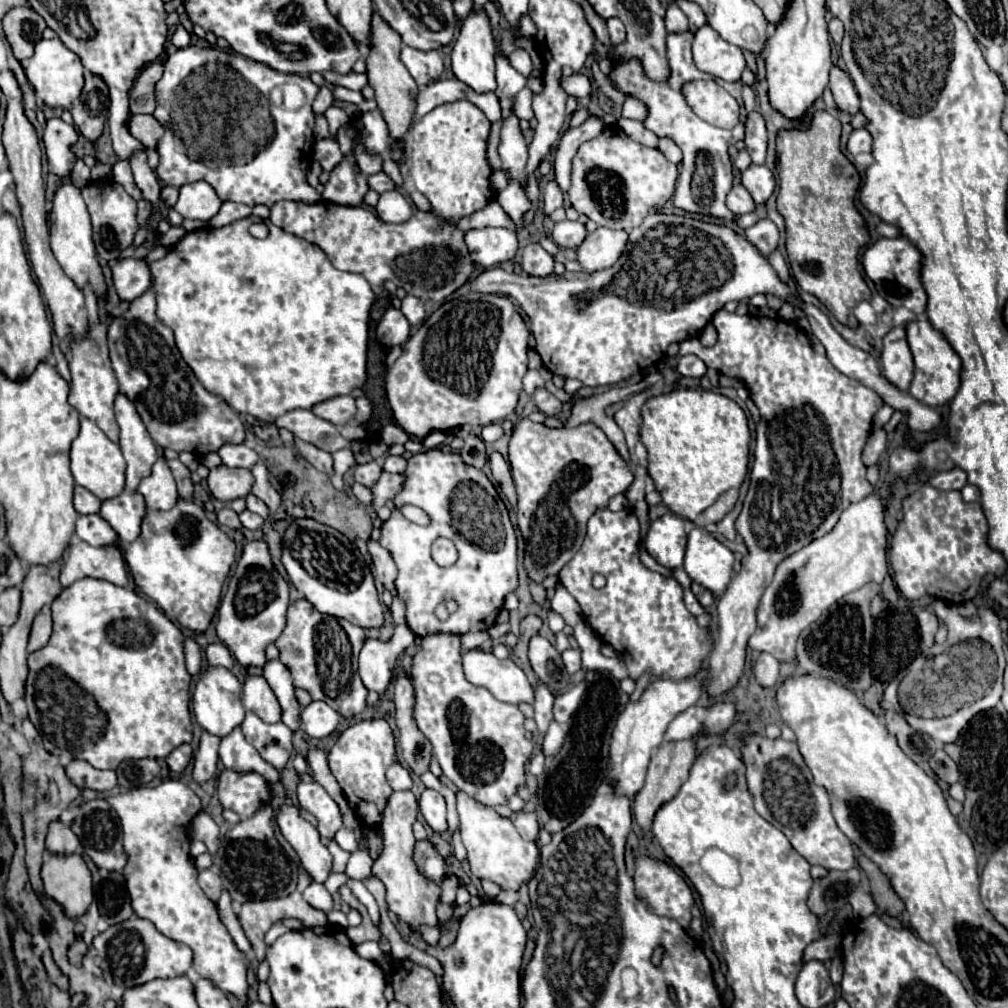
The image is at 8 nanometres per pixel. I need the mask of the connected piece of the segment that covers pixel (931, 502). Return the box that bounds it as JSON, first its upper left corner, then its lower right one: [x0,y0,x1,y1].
[890,485,1006,605]

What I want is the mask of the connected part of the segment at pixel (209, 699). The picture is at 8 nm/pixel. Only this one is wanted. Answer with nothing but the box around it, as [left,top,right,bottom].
[192,667,244,737]

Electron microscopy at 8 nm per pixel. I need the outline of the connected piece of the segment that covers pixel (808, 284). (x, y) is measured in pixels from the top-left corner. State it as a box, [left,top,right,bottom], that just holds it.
[776,111,870,325]

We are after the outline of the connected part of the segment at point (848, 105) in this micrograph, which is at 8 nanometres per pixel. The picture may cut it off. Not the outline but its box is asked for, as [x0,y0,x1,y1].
[830,67,860,115]

